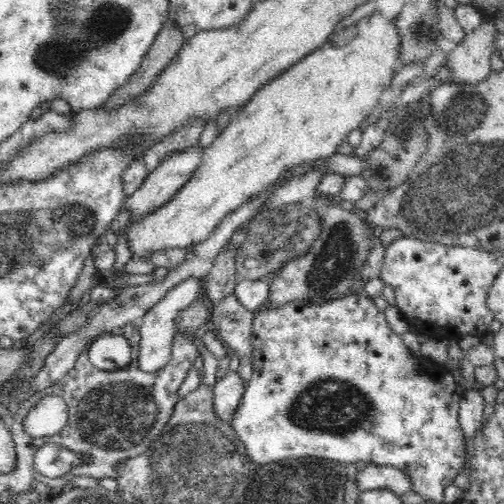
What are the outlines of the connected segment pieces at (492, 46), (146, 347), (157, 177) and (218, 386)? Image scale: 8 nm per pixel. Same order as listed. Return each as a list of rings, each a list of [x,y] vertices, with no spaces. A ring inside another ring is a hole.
[[[492,21],[468,32],[447,56],[446,68],[451,70],[450,82],[476,85],[491,74],[490,59],[497,52],[497,28]]]
[[[188,277],[187,279],[186,282],[182,280],[180,284],[176,284],[174,290],[170,290],[144,315],[143,323],[138,328],[141,334],[138,364],[142,372],[158,372],[170,362],[173,338],[177,334],[175,327],[176,317],[181,310],[188,308],[190,304],[203,296],[204,280],[198,277]]]
[[[194,144],[182,152],[174,152],[170,156],[164,157],[158,166],[148,173],[144,184],[132,194],[127,196],[124,200],[123,208],[130,211],[130,222],[147,215],[152,212],[155,208],[161,207],[162,205],[169,202],[170,199],[180,190],[190,177],[192,173],[198,168],[201,163],[203,156],[203,150],[199,144]]]
[[[229,371],[213,387],[212,408],[216,416],[229,423],[240,404],[246,386],[238,371]]]

